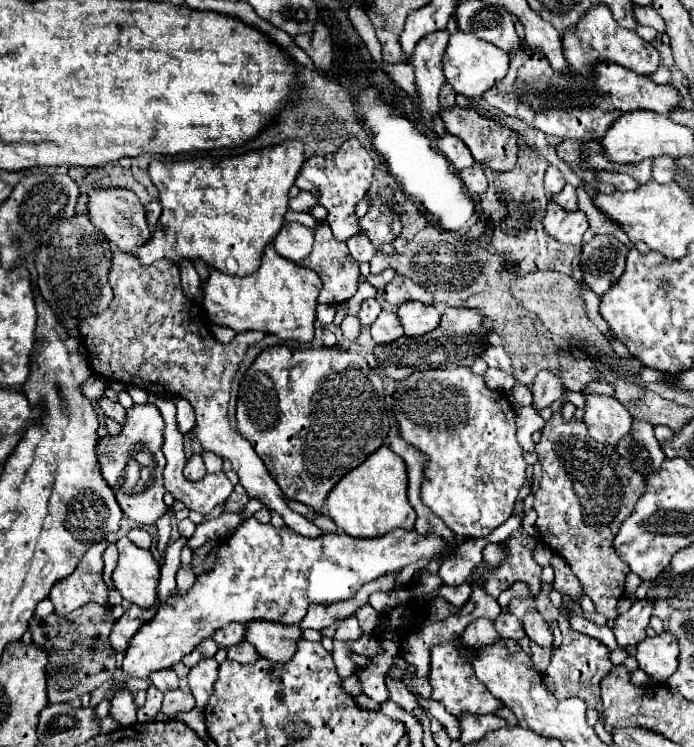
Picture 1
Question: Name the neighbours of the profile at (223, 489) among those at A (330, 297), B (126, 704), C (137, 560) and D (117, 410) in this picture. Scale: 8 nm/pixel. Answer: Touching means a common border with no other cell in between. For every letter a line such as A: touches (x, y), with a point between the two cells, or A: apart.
A: apart
B: apart
C: apart
D: apart

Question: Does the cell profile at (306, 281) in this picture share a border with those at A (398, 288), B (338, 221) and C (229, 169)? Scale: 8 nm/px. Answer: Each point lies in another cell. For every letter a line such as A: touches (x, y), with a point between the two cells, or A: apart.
A: apart
B: apart
C: touches (245, 275)

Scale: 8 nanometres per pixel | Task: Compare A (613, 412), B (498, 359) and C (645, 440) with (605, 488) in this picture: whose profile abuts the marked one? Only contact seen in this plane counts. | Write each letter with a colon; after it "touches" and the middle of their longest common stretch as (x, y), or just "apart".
A: touches (595, 439)
B: apart
C: touches (629, 462)

